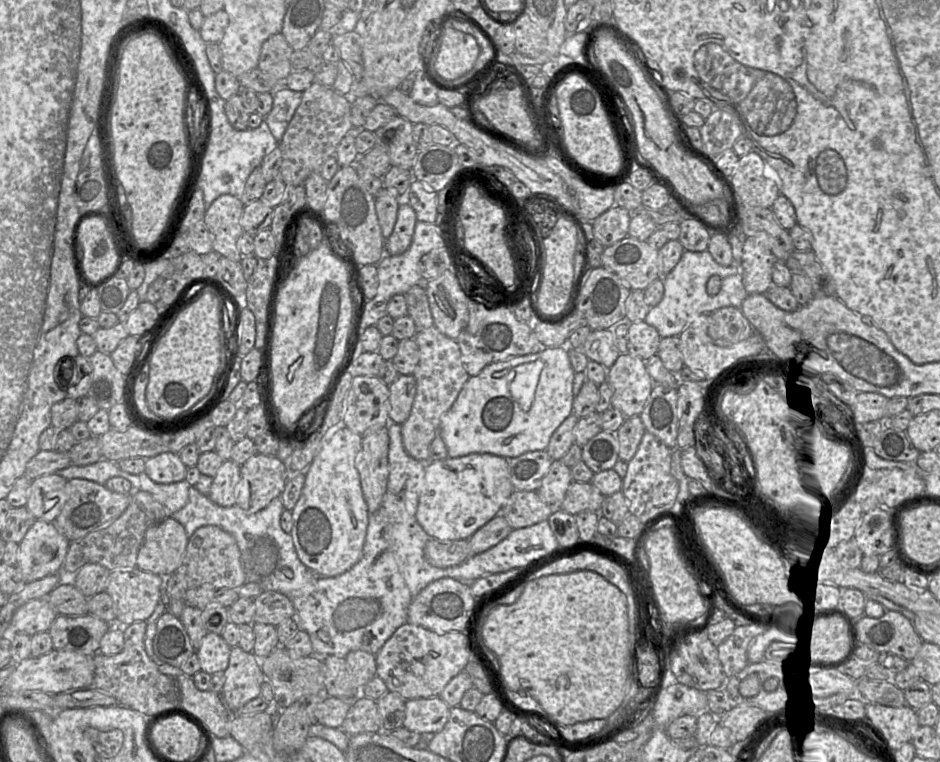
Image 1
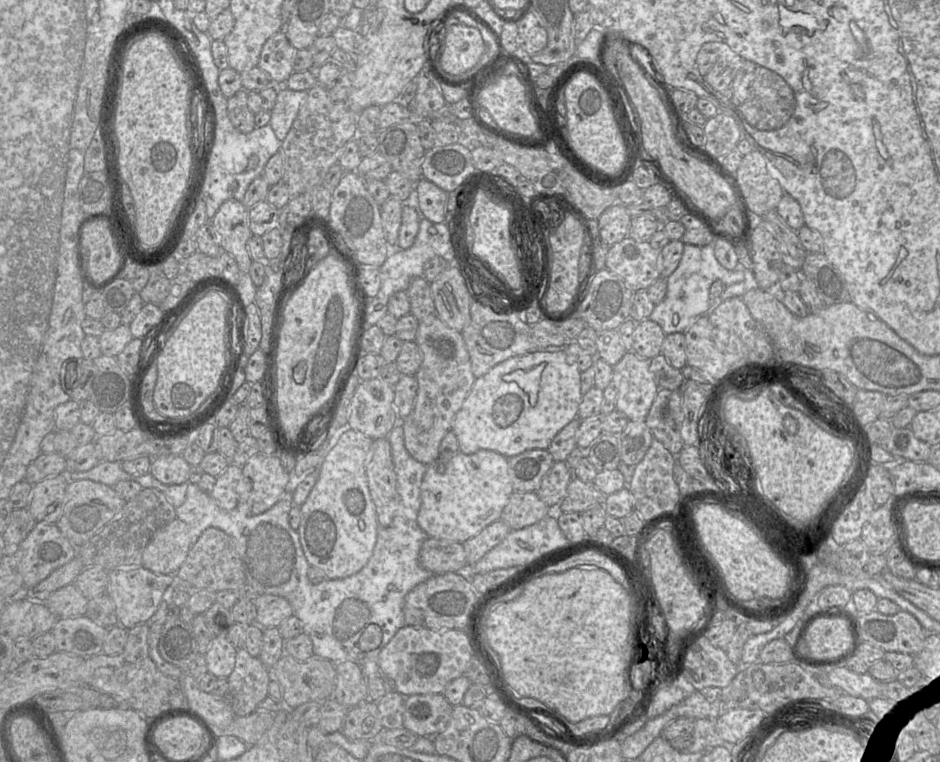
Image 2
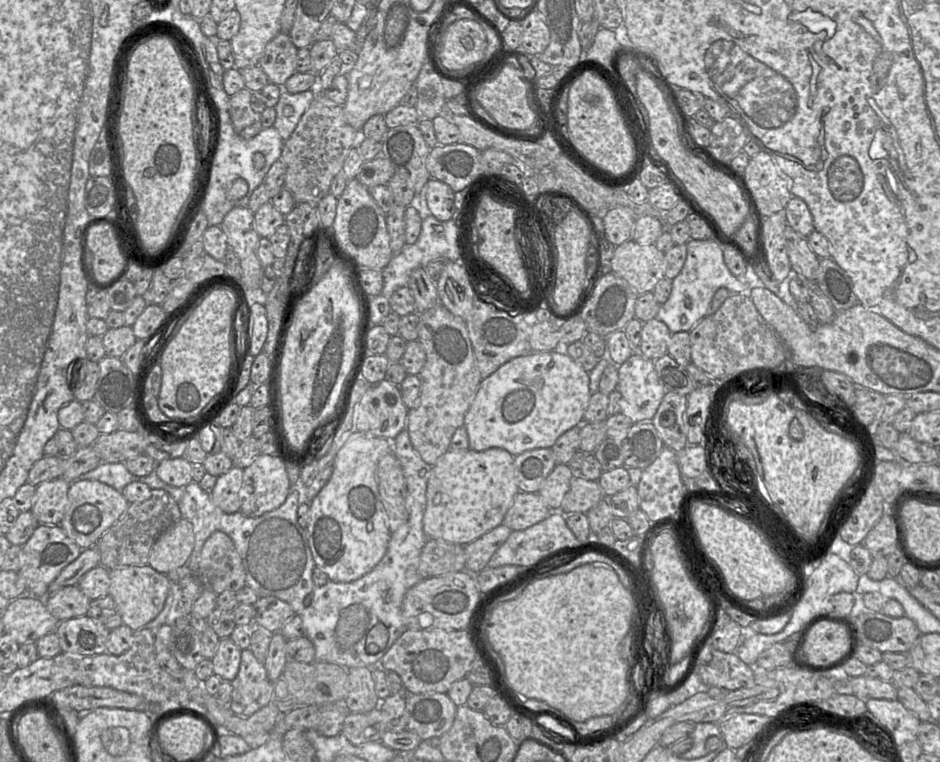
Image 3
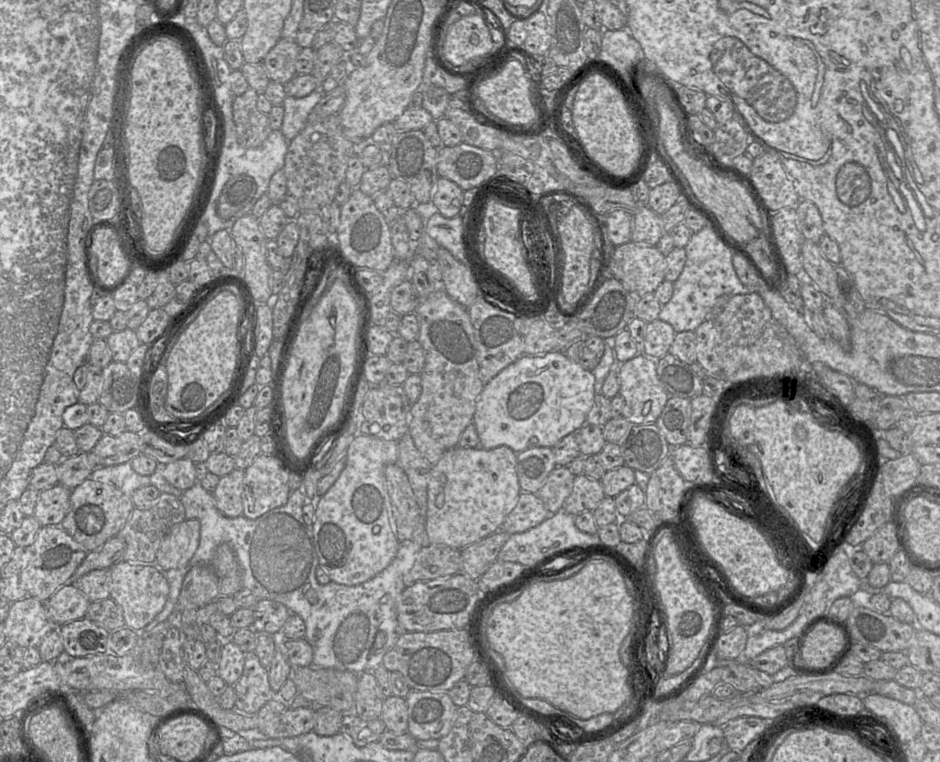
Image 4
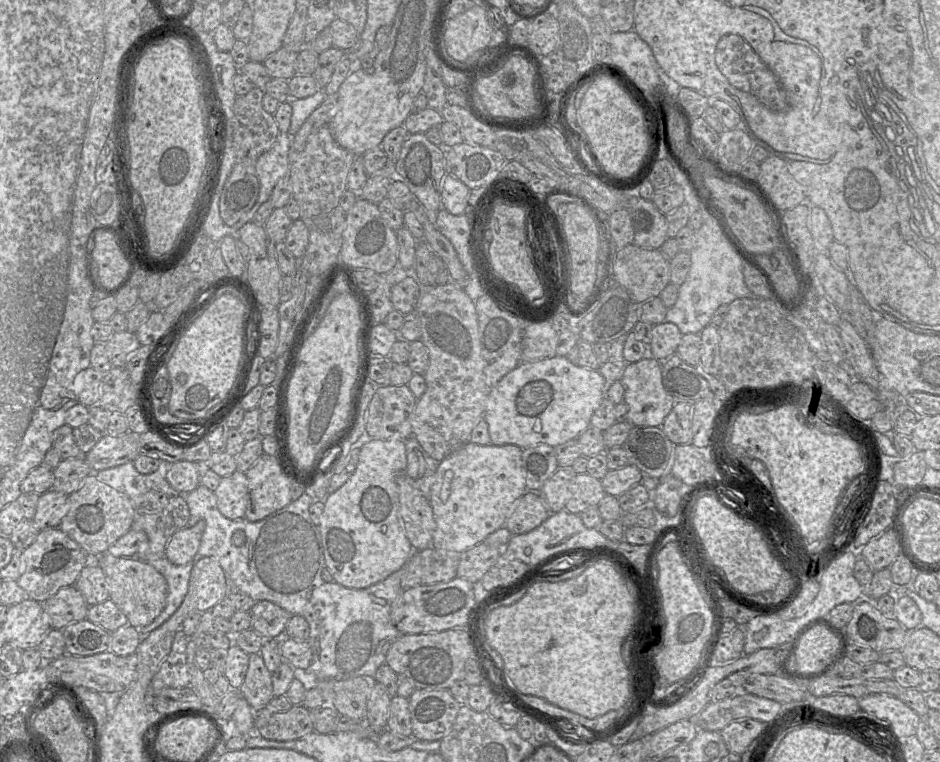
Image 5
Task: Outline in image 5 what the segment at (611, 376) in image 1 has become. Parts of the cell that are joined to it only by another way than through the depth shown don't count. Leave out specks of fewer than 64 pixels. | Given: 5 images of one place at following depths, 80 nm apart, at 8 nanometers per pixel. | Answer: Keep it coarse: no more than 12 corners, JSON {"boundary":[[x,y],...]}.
{"boundary":[[648,353],[620,381],[627,420],[661,427],[675,404]]}

